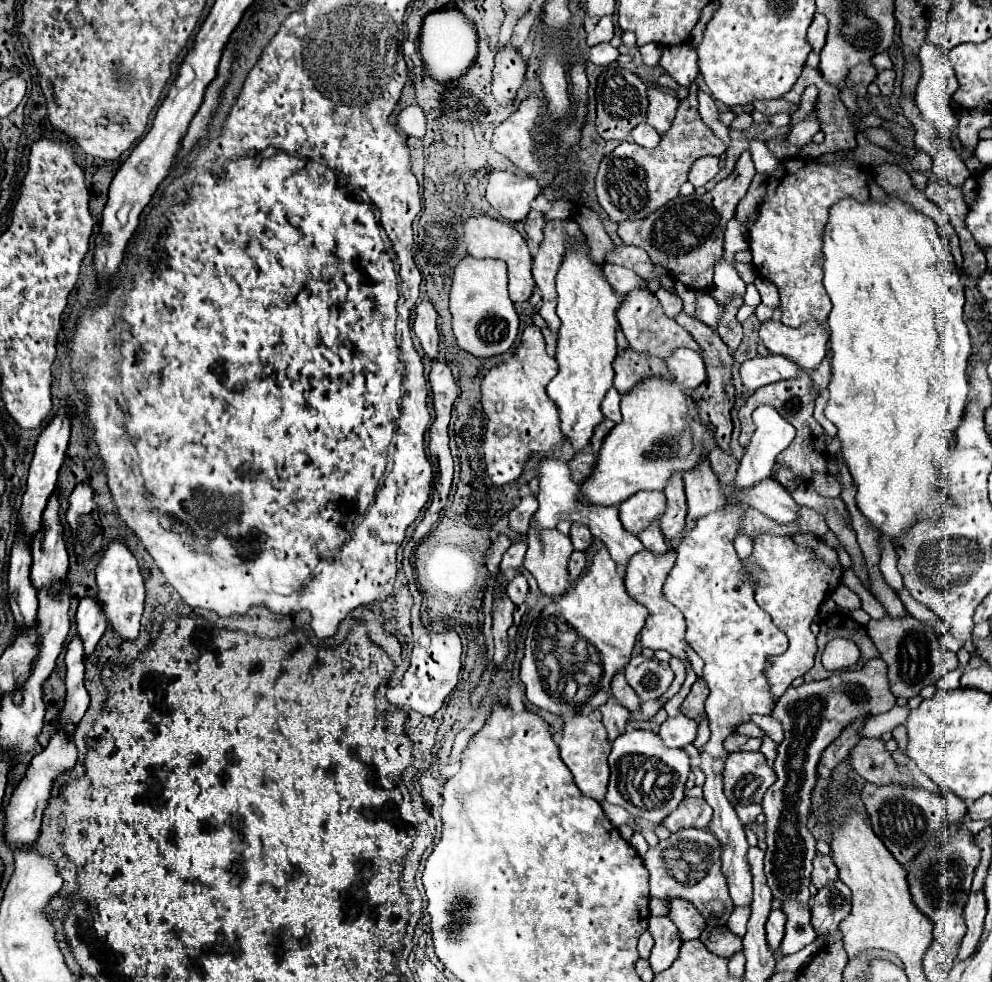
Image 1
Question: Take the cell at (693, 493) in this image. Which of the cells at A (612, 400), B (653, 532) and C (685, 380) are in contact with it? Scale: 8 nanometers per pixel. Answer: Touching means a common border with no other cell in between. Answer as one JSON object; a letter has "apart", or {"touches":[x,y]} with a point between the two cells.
{"A":"apart","B":"apart","C":"apart"}

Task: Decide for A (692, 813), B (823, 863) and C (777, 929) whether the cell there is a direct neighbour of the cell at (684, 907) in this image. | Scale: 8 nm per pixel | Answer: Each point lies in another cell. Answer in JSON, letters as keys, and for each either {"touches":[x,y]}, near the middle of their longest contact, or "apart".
{"A":"apart","B":"apart","C":"apart"}

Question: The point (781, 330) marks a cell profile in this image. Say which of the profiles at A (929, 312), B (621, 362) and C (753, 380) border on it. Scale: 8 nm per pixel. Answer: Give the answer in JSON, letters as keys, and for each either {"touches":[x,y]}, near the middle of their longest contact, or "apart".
{"A":{"touches":[828,343]},"B":"apart","C":{"touches":[788,359]}}

